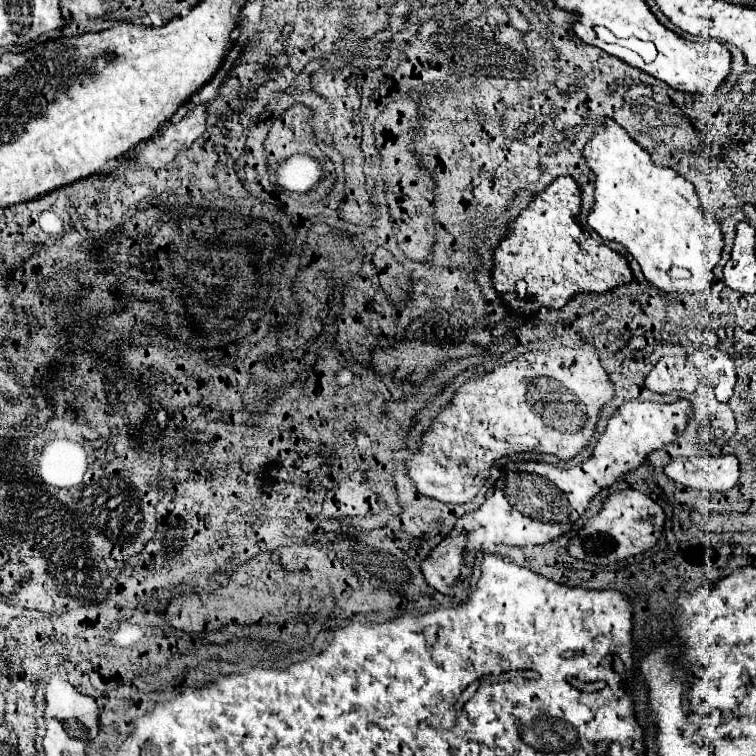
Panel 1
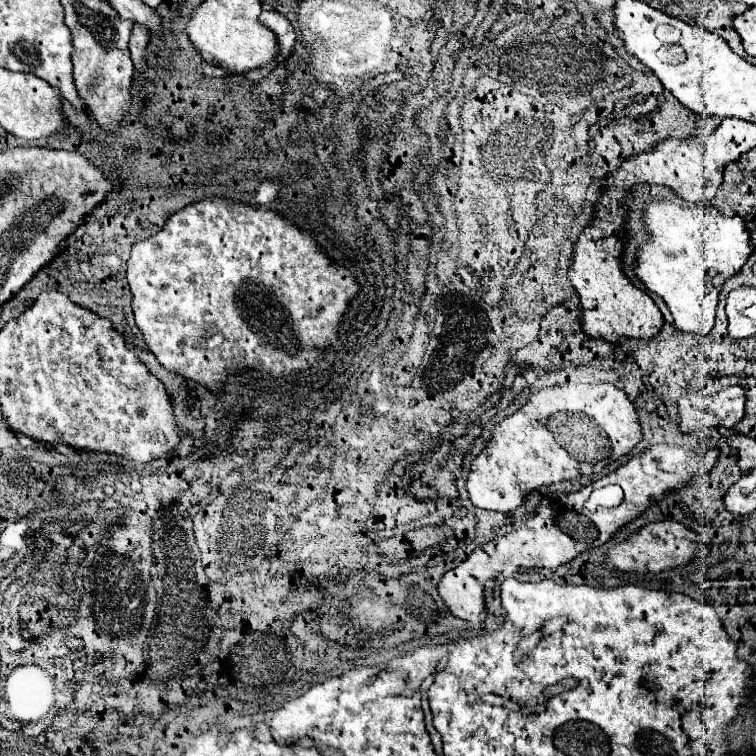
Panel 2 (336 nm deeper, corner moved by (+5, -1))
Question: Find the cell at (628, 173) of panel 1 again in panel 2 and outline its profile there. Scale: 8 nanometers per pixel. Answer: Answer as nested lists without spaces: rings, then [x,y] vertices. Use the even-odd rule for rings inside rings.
[[[654,201],[646,209],[650,241],[642,245],[636,275],[664,299],[674,323],[684,333],[708,335],[714,327],[722,285],[740,273],[754,245],[740,217],[724,217],[712,207],[678,207],[670,201]]]

